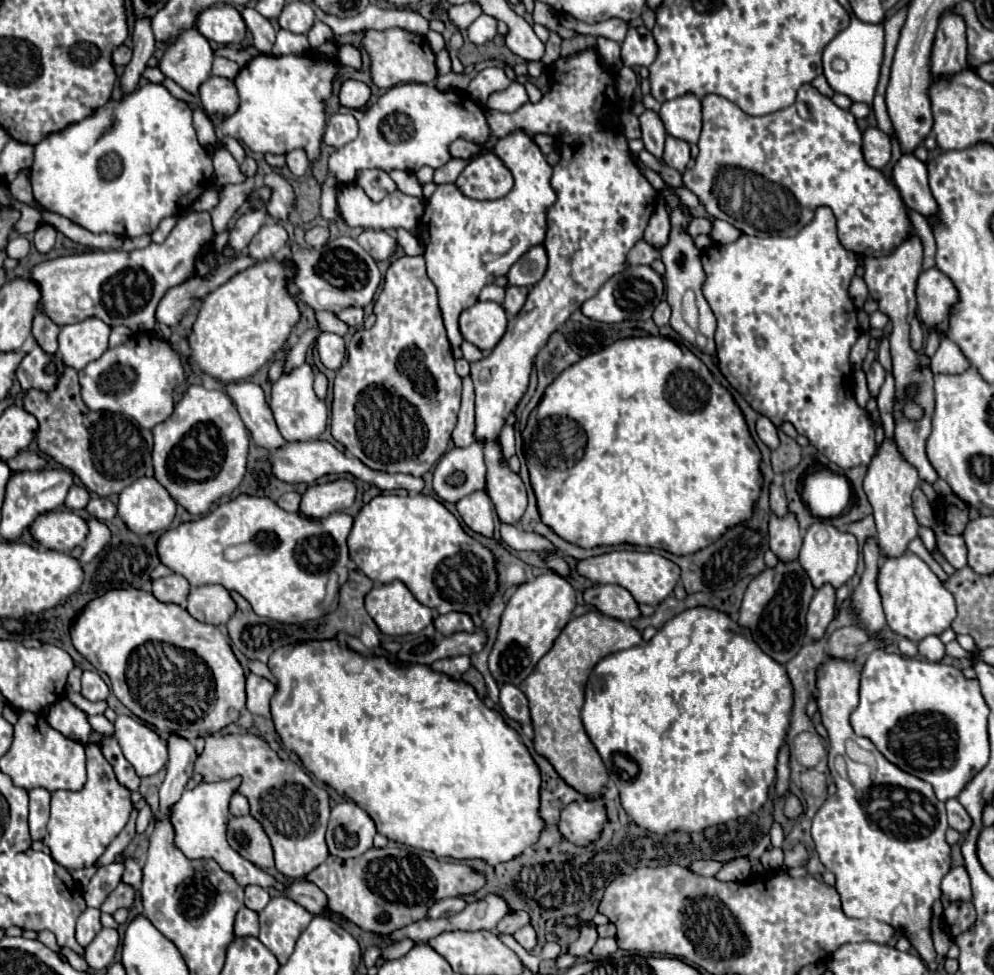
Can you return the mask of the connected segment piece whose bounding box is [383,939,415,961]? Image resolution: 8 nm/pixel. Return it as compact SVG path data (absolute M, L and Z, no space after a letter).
M403 939L403 941L399 941L399 943L395 943L395 945L389 945L387 947L387 957L383 957L383 959L399 959L399 957L403 957L411 947L413 947L415 943L413 941L407 941L407 939Z

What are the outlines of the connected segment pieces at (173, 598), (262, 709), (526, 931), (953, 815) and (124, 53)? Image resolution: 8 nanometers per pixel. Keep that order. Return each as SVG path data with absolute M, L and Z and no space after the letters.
M171 573L169 577L161 577L161 579L153 581L153 595L161 603L175 603L175 605L185 607L189 589L191 589L191 585L187 583L187 579L177 573Z
M249 673L247 675L247 709L253 715L261 715L261 717L269 719L271 717L269 701L275 695L275 691L277 691L275 683L271 683L265 677Z
M525 925L521 927L515 935L513 935L527 951L533 951L533 947L537 945L537 937L535 937L535 929L531 925Z
M957 799L947 801L947 815L949 815L949 827L959 833L967 833L973 825L969 813L965 811L965 807Z
M121 45L121 47L117 47L117 49L113 51L113 63L115 63L115 65L127 65L129 61L131 61L131 49L129 49L129 47Z

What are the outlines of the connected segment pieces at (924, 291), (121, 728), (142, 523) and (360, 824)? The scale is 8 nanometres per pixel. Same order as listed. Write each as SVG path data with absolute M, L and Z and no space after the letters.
M937 267L921 271L917 277L917 317L927 327L937 327L943 333L943 325L947 325L947 313L951 305L955 305L955 285L951 279L941 273Z
M119 715L115 719L115 739L125 755L125 759L133 765L135 773L143 777L151 777L161 771L167 763L167 743L141 721L131 719L129 715Z
M141 477L119 493L117 513L121 521L135 533L147 535L165 531L175 517L175 501L153 477Z
M339 803L331 809L329 827L325 833L329 853L341 859L359 857L373 847L375 823L355 803Z

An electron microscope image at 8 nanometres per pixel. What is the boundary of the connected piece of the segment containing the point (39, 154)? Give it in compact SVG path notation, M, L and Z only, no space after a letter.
M147 83L147 85L139 87L137 91L133 91L131 95L123 97L121 101L109 101L95 115L91 115L91 117L87 117L75 125L69 125L67 129L53 133L51 137L45 137L39 145L35 145L35 161L33 161L29 177L33 183L33 195L45 209L55 211L55 213L71 219L73 223L89 229L91 233L113 233L119 237L139 237L145 233L151 235L157 229L157 225L161 223L161 219L165 219L169 215L181 215L189 205L193 205L193 201L205 189L211 187L211 183L213 183L213 155L211 155L211 151L201 147L197 141L193 121L191 121L191 107L185 101L175 99L167 89L163 89L163 85Z

